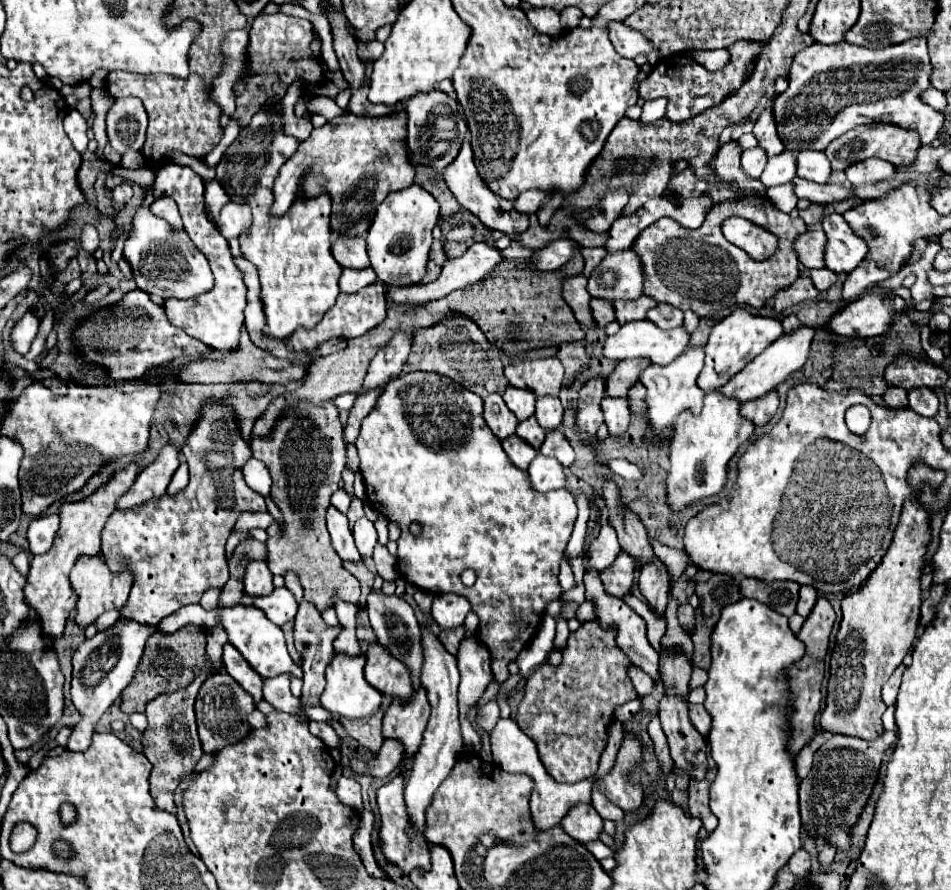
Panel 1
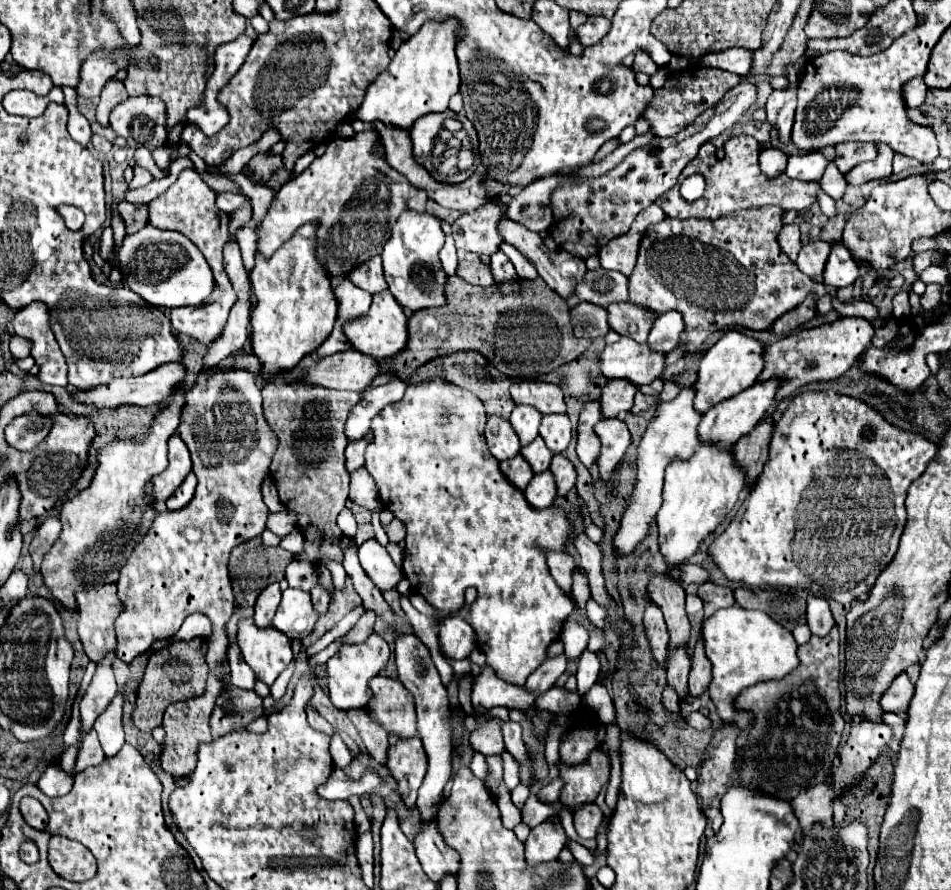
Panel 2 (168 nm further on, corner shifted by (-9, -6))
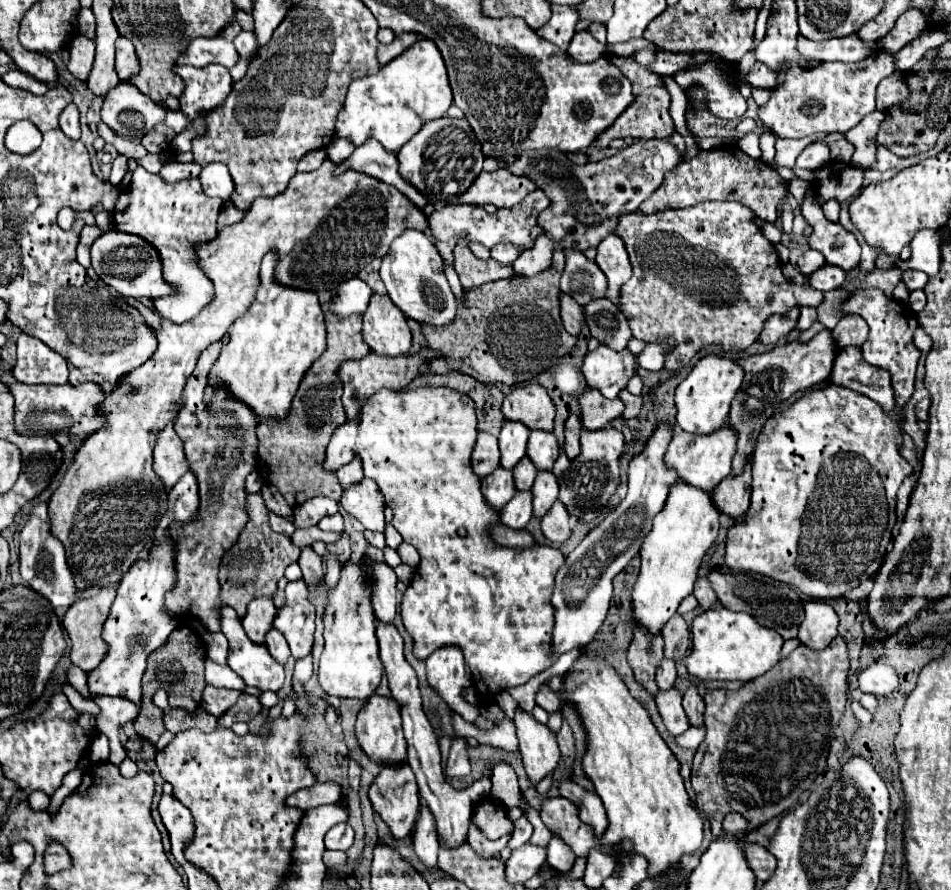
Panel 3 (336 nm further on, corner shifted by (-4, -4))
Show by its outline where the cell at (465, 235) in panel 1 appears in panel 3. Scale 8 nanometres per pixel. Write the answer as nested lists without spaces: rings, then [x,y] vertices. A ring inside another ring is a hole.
[[[535,189],[521,203],[517,203],[513,207],[501,207],[493,215],[487,213],[479,205],[451,203],[451,205],[439,207],[427,219],[429,219],[429,225],[431,225],[431,231],[433,231],[435,239],[439,239],[439,241],[459,239],[459,241],[465,241],[465,243],[481,243],[487,249],[493,249],[499,243],[511,243],[511,245],[521,245],[525,249],[531,249],[533,247],[531,229],[537,225],[537,215],[547,207],[549,207],[549,199],[545,197],[545,193]]]

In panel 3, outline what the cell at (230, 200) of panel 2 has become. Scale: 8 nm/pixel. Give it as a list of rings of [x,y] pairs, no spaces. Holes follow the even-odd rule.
[[[221,163],[205,165],[199,173],[199,181],[207,197],[219,197],[223,203],[229,203],[233,193],[233,177],[227,165],[221,165]]]

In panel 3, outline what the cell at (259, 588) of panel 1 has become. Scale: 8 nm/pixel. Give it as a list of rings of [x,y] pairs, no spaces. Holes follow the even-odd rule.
[[[273,597],[253,599],[247,607],[247,615],[243,617],[243,627],[249,639],[255,643],[263,643],[265,633],[273,627],[273,617],[275,617]]]

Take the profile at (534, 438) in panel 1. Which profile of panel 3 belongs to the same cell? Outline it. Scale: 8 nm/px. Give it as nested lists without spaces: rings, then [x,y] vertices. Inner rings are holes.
[[[525,455],[519,465],[513,469],[513,475],[515,475],[515,487],[519,491],[523,489],[531,489],[533,481],[535,481],[535,475],[537,475],[537,467],[533,465],[533,461],[529,461],[529,457]]]

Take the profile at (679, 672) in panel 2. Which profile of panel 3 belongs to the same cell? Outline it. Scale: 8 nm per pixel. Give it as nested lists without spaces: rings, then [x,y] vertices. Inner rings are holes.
[[[673,615],[661,629],[665,639],[665,659],[683,661],[689,651],[689,629],[681,615]]]

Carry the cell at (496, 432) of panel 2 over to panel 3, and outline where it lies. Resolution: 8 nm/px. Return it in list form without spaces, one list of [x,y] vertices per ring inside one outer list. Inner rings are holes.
[[[479,431],[475,449],[473,449],[473,469],[479,477],[485,477],[493,473],[493,469],[499,465],[499,449],[497,449],[497,437],[491,433]]]

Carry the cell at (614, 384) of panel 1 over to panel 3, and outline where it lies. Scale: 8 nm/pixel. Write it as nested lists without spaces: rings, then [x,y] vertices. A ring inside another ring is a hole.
[[[587,389],[581,397],[579,397],[579,405],[581,405],[581,421],[585,429],[603,429],[607,427],[613,419],[621,417],[625,403],[617,397],[613,401],[609,401],[607,397],[601,397],[601,393],[597,393],[597,389]]]

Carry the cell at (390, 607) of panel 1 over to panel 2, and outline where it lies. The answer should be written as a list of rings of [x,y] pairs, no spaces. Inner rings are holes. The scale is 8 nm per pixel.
[[[398,633],[396,635],[396,665],[400,683],[414,695],[416,715],[418,715],[418,737],[422,739],[424,751],[428,755],[428,773],[424,777],[422,787],[418,789],[418,811],[420,821],[430,823],[436,819],[438,809],[442,805],[444,785],[452,777],[452,725],[450,725],[450,701],[448,693],[440,681],[440,675],[430,659],[428,649],[414,633]]]

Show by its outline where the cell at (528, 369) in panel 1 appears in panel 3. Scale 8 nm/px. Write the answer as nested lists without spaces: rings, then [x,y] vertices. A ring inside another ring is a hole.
[[[531,383],[525,387],[515,387],[505,395],[501,411],[511,421],[523,421],[529,429],[553,429],[555,405],[543,385]]]

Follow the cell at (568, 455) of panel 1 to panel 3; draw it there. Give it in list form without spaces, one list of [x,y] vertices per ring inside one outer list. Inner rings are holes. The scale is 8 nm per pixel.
[[[539,471],[533,483],[533,515],[543,517],[557,501],[557,495],[559,495],[557,477],[551,471],[549,473]]]

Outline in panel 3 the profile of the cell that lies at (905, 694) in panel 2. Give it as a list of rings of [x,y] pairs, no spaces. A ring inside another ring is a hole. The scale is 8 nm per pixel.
[[[879,659],[859,673],[859,689],[875,697],[885,697],[899,689],[899,679],[895,669],[887,661]]]

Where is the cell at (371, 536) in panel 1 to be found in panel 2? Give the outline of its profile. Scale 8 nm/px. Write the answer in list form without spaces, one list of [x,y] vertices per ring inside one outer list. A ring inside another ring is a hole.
[[[370,539],[360,545],[358,559],[360,559],[364,573],[370,577],[370,581],[380,591],[394,589],[398,585],[398,581],[404,577],[402,569],[394,565],[388,551],[376,539]]]

